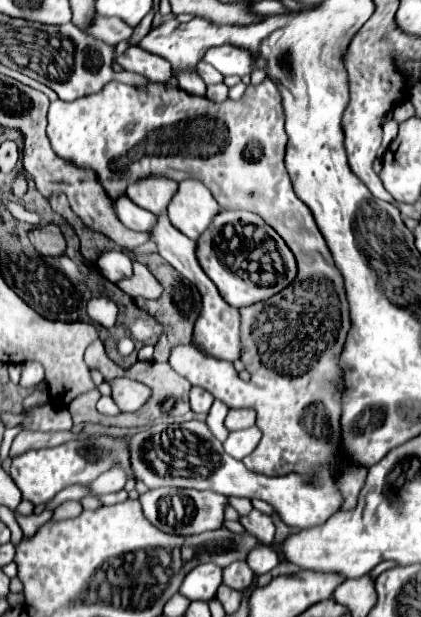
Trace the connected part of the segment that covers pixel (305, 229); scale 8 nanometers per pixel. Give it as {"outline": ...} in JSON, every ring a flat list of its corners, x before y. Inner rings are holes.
{"outline":[[110,81,98,93,80,97,76,101,52,101,46,131,48,139,52,141,52,149,60,157,96,171,110,199,124,193,126,187,140,177,150,173,168,177,170,173,166,171,180,171,176,177,172,177,174,181,182,181,184,177,202,181,222,209,244,209,264,215,264,219,270,221,270,225,282,235,282,239,286,239,290,247,302,247,302,255,298,257,298,275,286,289,270,299,240,307,240,361,250,373,250,383,242,381,232,389,232,393,214,397,224,401,228,407,250,407,256,411,256,425,262,431,262,439,258,447,242,459,248,469,262,475,288,475,294,471,312,477,314,467,342,461,338,431,344,381,338,367,338,355,350,329,348,301,342,275,332,261,320,229,316,227,312,211,306,209,304,203,298,203,284,167,288,137,284,131,284,109,278,85,272,81,272,97,268,99,226,99,224,103,214,103,210,99,190,95,170,83,148,83,146,87,134,87,120,81],[128,123,134,125,130,133,126,131]]}

